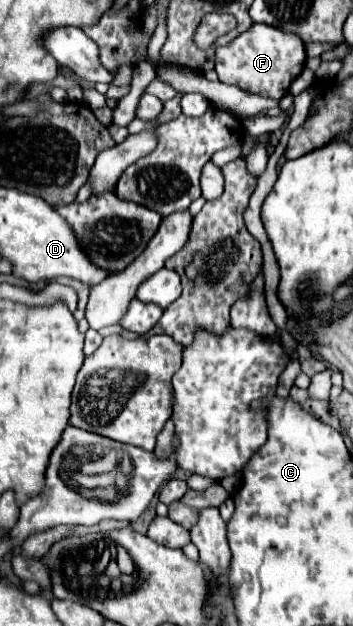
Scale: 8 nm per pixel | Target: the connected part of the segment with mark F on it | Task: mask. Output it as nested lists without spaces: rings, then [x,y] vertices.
[[[254,23],[248,31],[240,33],[236,41],[216,49],[214,69],[222,83],[236,85],[270,99],[282,99],[284,93],[288,93],[290,83],[302,73],[304,61],[306,51],[302,39],[276,27]]]

